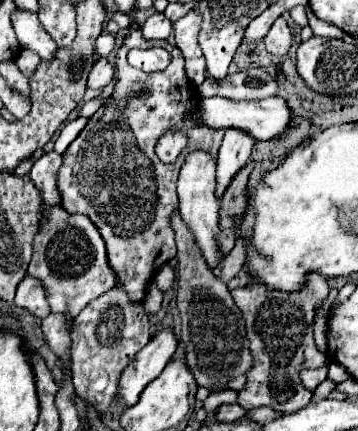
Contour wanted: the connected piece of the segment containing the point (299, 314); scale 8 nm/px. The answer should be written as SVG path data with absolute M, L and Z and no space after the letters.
M309 274L307 286L299 292L273 292L263 288L261 284L251 284L245 288L237 288L231 292L233 300L237 304L237 308L243 312L245 322L247 322L247 338L251 342L251 356L253 356L253 366L247 370L247 384L243 390L237 392L237 404L243 406L245 410L251 408L259 408L259 406L269 406L275 412L297 412L297 408L303 408L305 404L311 402L313 392L307 390L301 384L299 372L303 368L319 368L323 366L323 354L317 350L315 340L313 340L313 318L315 318L315 310L317 306L329 296L329 284L323 276L319 274Z

